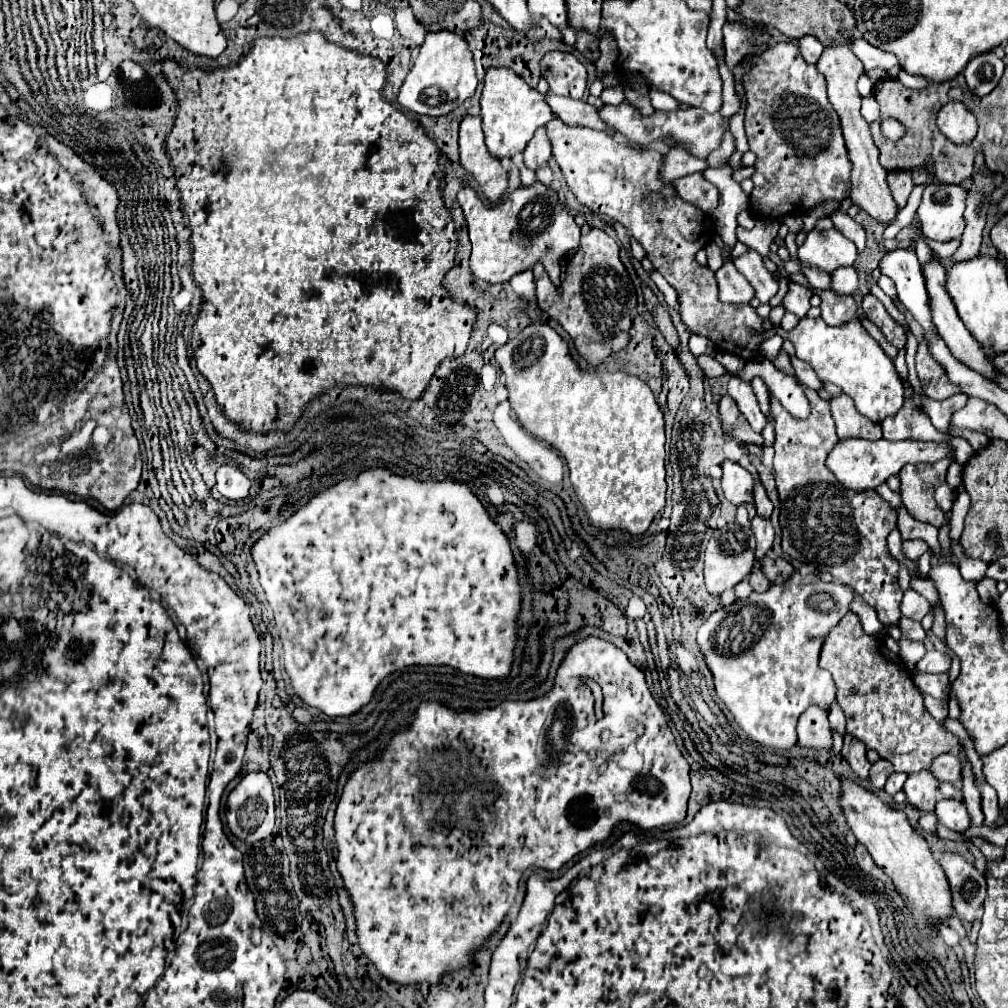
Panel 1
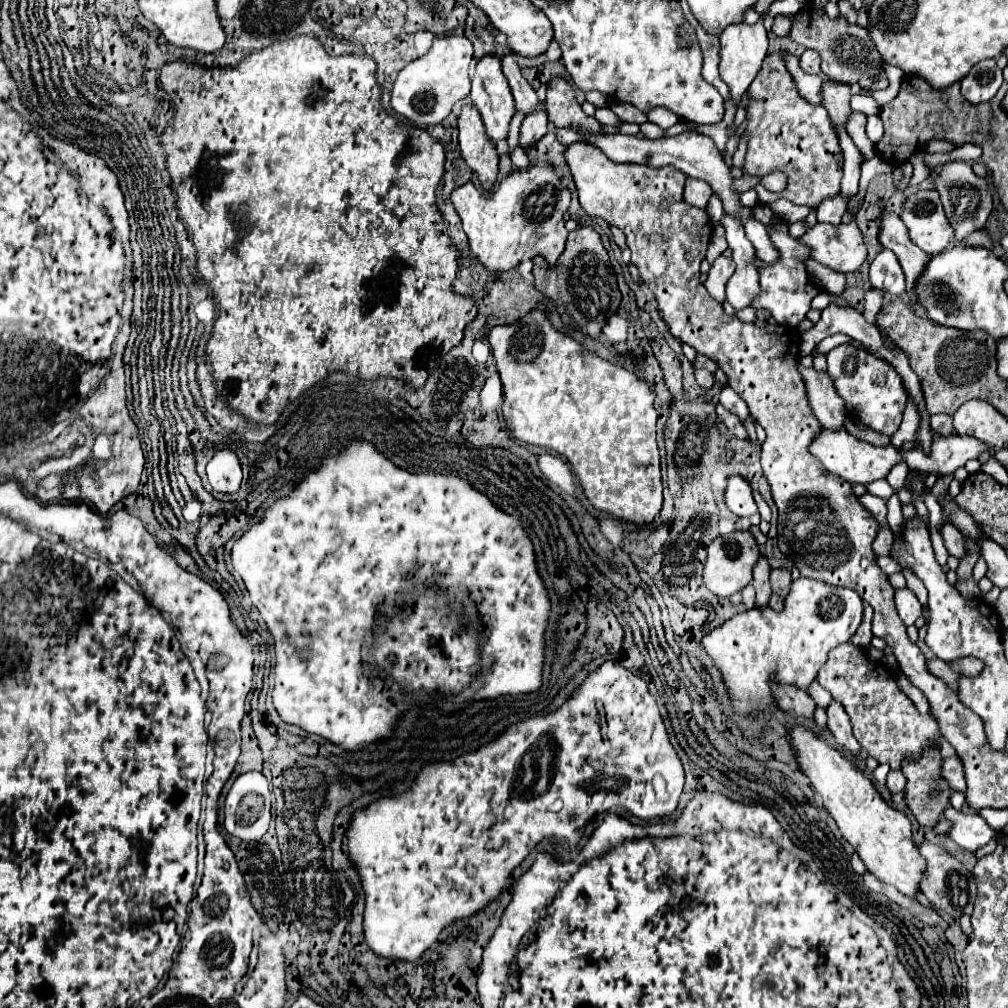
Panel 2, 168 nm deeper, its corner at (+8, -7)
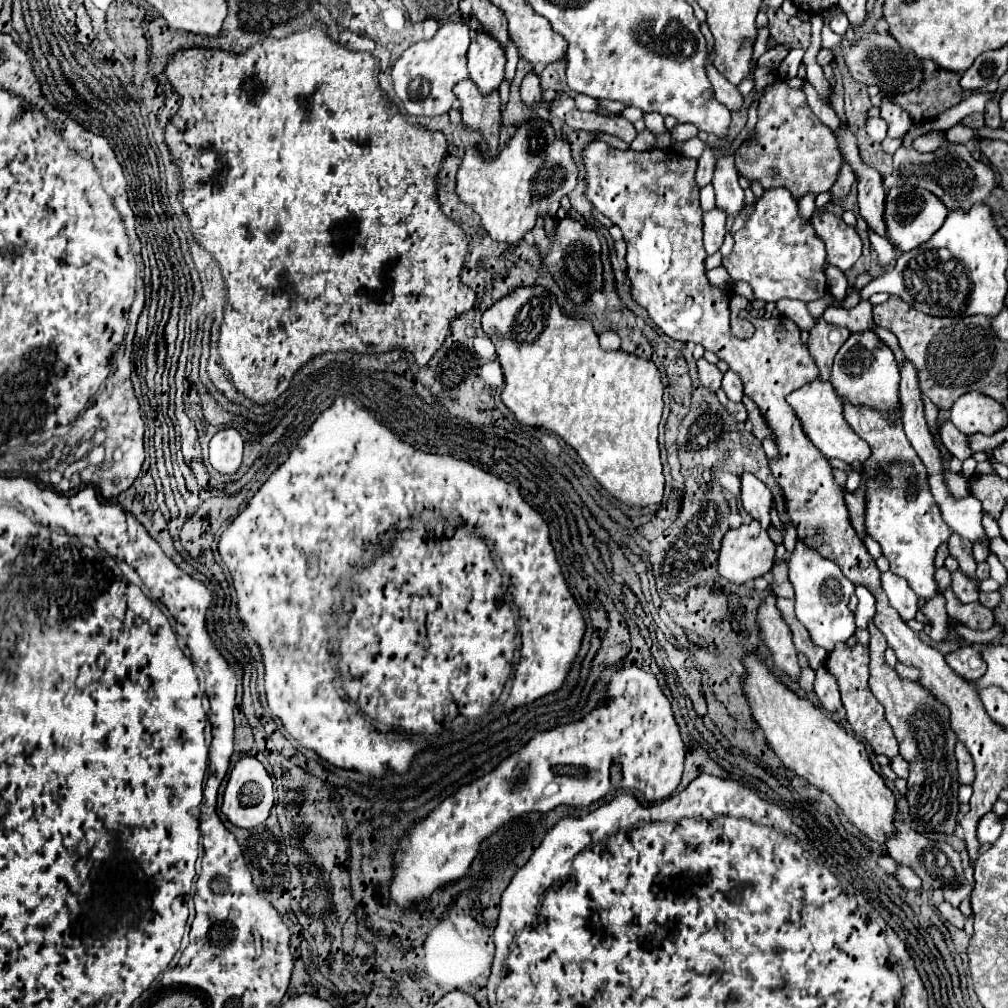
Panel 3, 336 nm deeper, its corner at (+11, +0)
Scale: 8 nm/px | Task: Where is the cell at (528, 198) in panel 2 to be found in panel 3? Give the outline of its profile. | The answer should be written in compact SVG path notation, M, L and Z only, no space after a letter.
M525 118L495 158L483 156L475 146L465 150L457 172L457 194L481 216L493 240L517 244L535 226L537 216L547 218L547 234L553 234L559 202L577 186L577 176L579 168L571 156L569 140L559 136L549 120Z

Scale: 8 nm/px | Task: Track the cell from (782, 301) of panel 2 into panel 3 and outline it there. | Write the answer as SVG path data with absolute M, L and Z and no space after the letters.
M787 188L765 190L763 196L757 200L753 212L749 214L745 226L733 234L733 240L735 240L735 246L733 246L731 254L723 258L723 266L729 272L731 280L749 282L757 300L777 302L781 298L795 298L795 300L811 302L811 300L823 298L823 294L827 292L825 246L823 246L823 242L819 242L819 238L815 238L811 222L799 216L797 198Z

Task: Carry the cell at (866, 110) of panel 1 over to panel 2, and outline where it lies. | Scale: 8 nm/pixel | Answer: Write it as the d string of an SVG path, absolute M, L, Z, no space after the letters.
M868 115L868 121L866 121L866 133L868 133L868 137L870 137L872 143L880 141L880 137L882 137L882 121L880 121L878 115Z

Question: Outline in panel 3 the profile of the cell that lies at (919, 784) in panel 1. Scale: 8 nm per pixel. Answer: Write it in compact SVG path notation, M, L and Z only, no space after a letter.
M869 622L869 632L871 632L871 642L869 642L869 650L871 650L871 678L869 678L869 688L875 694L875 698L879 700L879 704L885 708L885 718L891 724L895 738L899 742L899 754L909 762L909 784L907 784L907 802L911 806L911 818L917 826L921 826L923 830L931 832L933 828L937 828L937 832L943 834L953 834L957 828L957 814L959 814L959 774L957 774L957 758L955 758L955 744L957 744L957 736L949 726L949 708L937 700L927 688L919 686L919 680L905 680L901 678L895 668L889 668L885 662L885 648L887 648L887 640L883 638L883 634L877 630L877 626L873 622Z

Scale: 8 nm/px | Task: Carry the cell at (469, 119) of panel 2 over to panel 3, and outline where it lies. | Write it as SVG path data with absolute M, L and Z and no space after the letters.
M465 78L453 88L453 92L461 102L463 122L469 128L479 130L483 138L487 138L489 156L495 156L499 148L499 126L501 126L499 90L493 90L493 94L481 94L475 82L471 78Z

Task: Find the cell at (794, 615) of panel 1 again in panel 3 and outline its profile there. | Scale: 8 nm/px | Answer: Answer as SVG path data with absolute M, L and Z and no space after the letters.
M797 540L795 550L789 556L789 578L795 588L795 614L799 622L809 630L817 646L823 646L827 652L831 652L835 644L847 642L855 634L855 616L847 606L855 586L849 578L843 576L841 568L833 560L823 558L803 540Z

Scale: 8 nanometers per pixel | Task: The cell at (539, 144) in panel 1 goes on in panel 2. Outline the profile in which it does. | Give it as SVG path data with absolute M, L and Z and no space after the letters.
M532 113L530 117L526 117L526 119L522 121L518 145L520 145L522 149L530 149L530 147L534 147L534 143L540 141L546 133L548 133L548 117L546 117L546 113Z

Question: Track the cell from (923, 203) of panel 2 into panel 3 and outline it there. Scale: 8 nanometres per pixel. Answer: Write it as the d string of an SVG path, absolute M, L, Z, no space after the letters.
M899 184L887 190L883 216L885 216L889 244L899 252L907 252L927 242L927 238L931 238L931 234L939 230L939 226L943 224L943 218L947 218L947 208L933 192L923 190L919 186L911 186L911 184Z

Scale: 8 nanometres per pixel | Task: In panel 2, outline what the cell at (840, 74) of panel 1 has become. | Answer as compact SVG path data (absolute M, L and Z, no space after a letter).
M830 79L822 81L822 89L820 89L820 97L822 97L822 105L828 111L832 125L838 127L846 127L848 125L848 117L852 113L850 107L850 85L846 83L836 83Z

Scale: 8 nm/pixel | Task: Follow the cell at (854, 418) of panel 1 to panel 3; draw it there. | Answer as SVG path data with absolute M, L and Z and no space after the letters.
M817 318L815 326L811 328L809 350L811 350L811 356L815 358L815 362L819 366L823 380L829 380L831 362L833 362L837 350L843 346L843 342L849 336L851 336L851 332L847 328L827 324L823 318Z

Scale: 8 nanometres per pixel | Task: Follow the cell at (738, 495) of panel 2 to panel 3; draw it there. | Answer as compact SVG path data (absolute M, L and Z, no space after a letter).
M753 474L741 476L741 500L743 508L761 524L763 530L771 526L771 508L773 508L773 494L771 490Z

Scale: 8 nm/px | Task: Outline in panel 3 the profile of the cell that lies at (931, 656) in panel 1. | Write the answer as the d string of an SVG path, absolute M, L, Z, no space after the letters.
M971 646L957 648L955 652L947 654L945 660L947 660L947 664L949 664L963 680L967 680L967 682L979 680L979 678L985 674L985 670L987 670L981 652L975 650L975 648L971 648Z

